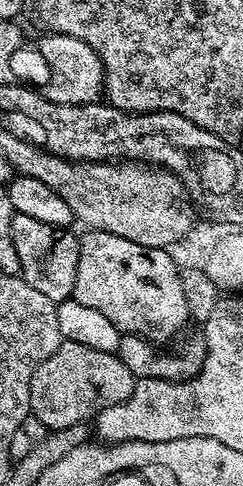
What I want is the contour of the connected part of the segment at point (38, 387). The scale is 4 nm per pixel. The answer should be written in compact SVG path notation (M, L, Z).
M66 340L34 370L30 378L30 412L46 430L78 426L91 421L102 410L126 402L136 382L115 352L93 350Z

